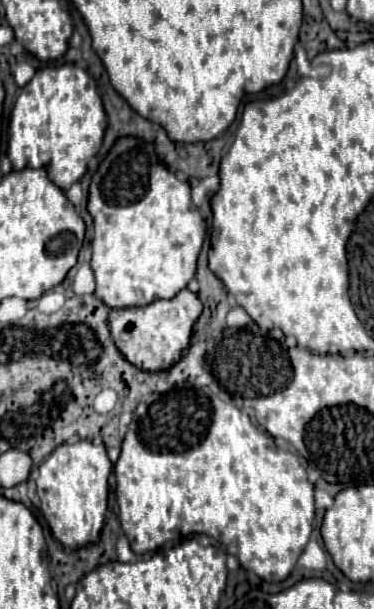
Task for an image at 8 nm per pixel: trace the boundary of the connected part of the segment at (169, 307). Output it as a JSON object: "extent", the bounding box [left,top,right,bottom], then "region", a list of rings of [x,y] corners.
{"extent":[110,288,202,372],"region":[[[188,288],[180,290],[172,300],[156,300],[148,306],[140,308],[122,308],[110,310],[110,332],[114,344],[124,354],[128,362],[132,362],[140,370],[162,372],[180,362],[190,348],[190,336],[196,320],[202,314],[202,302]]]}

